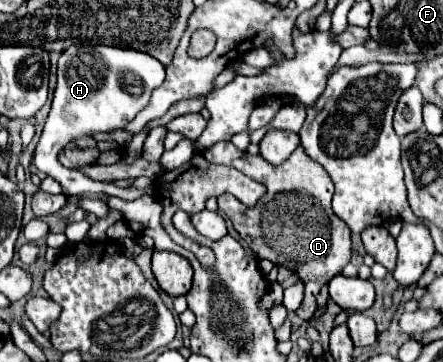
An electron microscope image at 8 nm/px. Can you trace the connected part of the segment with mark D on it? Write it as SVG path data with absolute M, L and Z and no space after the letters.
M224 141L206 149L204 157L208 163L230 165L266 185L266 195L252 209L244 207L232 195L220 195L218 207L230 217L234 229L250 245L258 259L270 259L272 263L280 263L292 269L304 281L306 293L296 313L298 317L308 321L316 313L316 297L322 285L326 285L334 275L342 273L342 269L350 263L352 243L348 225L344 225L330 207L334 193L332 181L320 165L308 165L308 155L302 147L298 147L296 151L284 163L270 165L262 155L244 153L236 149L230 141Z

